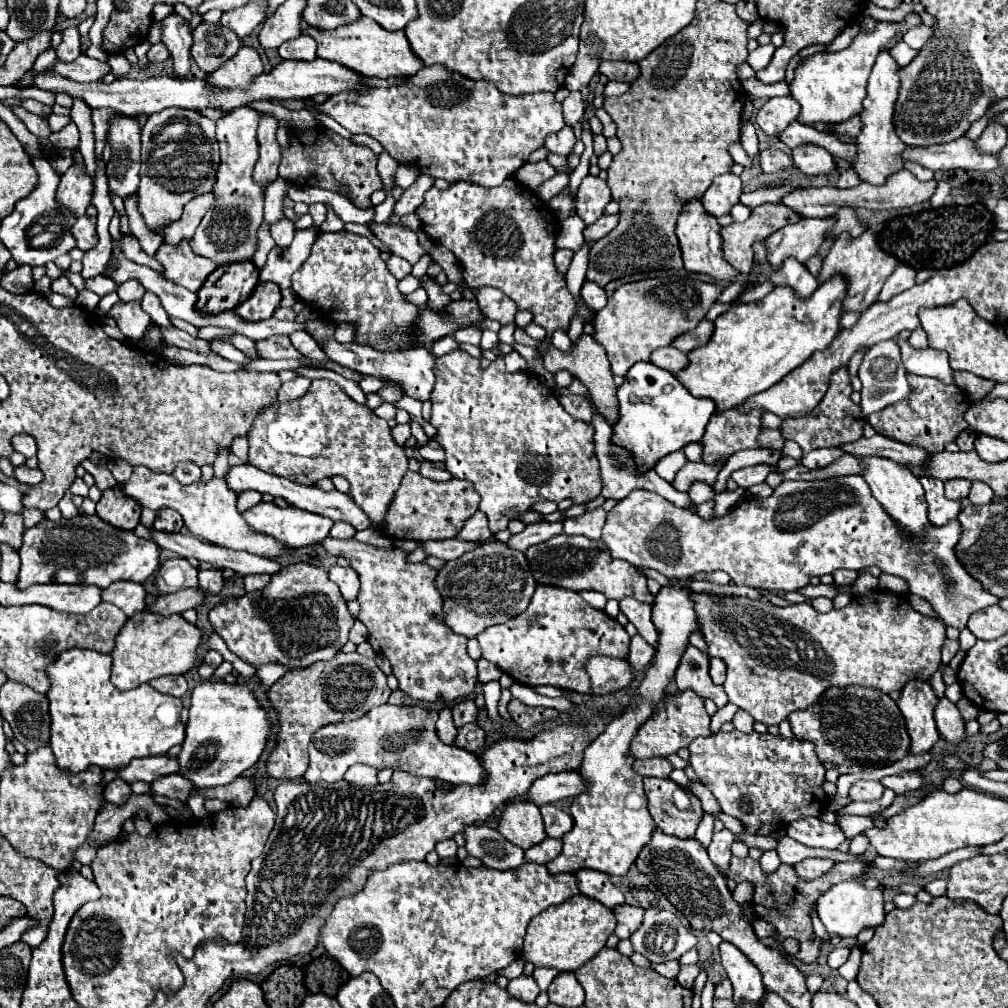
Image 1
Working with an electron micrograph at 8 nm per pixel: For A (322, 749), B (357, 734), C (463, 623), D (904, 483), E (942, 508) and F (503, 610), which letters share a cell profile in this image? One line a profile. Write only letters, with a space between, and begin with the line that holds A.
A B
C F
D
E

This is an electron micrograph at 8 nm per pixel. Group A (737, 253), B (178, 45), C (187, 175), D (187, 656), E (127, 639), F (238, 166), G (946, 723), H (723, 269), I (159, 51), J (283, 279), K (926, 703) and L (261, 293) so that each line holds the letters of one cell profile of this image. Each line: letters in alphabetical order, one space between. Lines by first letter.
A
B
C
D E
F
G
H
I
J
K
L

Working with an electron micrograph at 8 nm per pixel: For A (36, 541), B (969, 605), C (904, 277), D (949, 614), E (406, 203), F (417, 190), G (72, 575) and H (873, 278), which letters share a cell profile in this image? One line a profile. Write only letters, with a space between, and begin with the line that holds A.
A G
B D
C
E F
H

